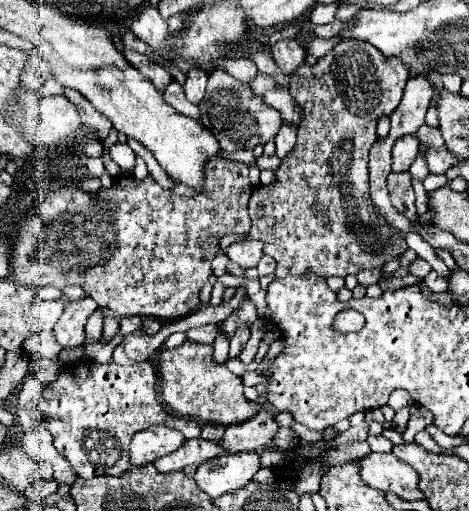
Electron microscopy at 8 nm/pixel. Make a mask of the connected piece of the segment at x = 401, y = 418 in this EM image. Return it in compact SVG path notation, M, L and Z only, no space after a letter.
M399 409L399 411L395 411L395 417L393 417L393 421L391 421L393 429L395 429L397 433L405 433L407 423L409 423L409 409Z

